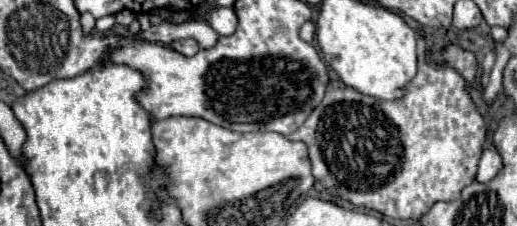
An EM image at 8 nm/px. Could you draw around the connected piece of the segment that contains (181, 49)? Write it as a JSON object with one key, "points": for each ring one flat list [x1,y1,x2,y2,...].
{"points":[[192,39,172,41,172,43,170,43,170,45,166,45,166,47,170,47,170,49,174,49,174,51,178,51,178,53,182,53,182,55,186,55,186,57,192,57,192,55,196,55,196,53,198,53,198,45,196,45,196,41,192,41]]}

